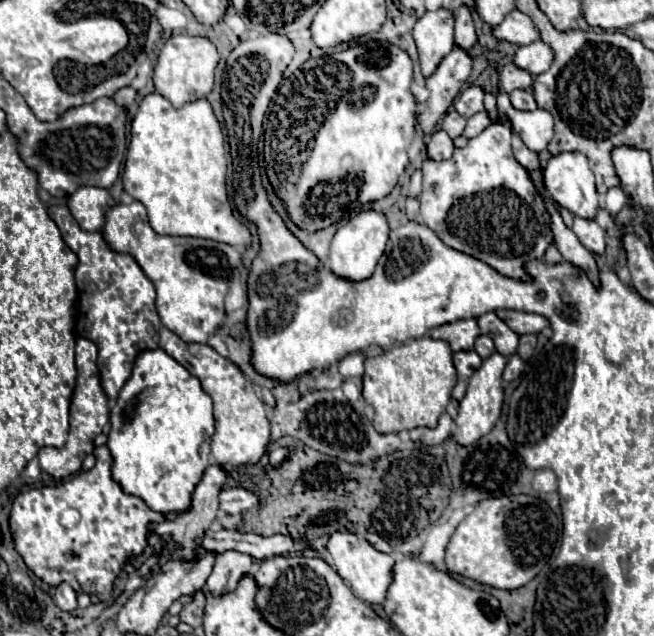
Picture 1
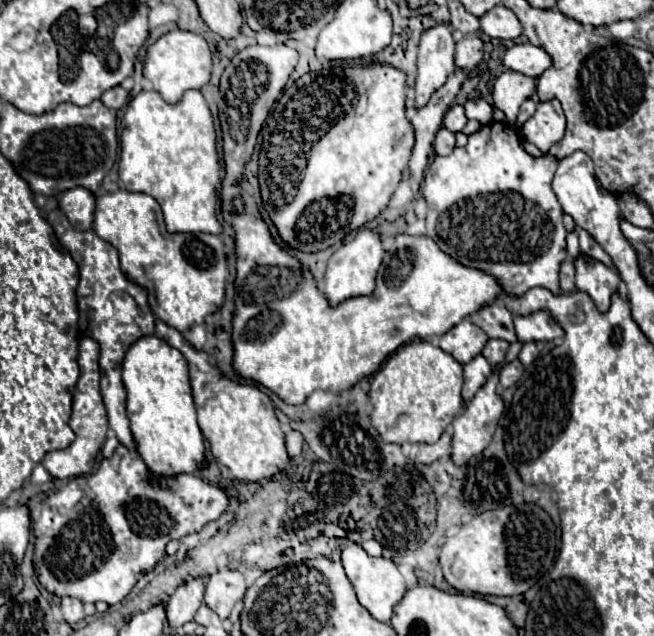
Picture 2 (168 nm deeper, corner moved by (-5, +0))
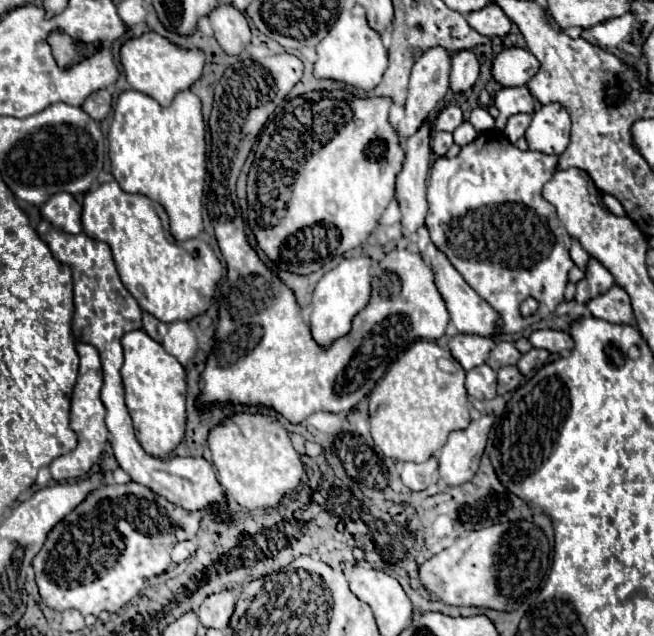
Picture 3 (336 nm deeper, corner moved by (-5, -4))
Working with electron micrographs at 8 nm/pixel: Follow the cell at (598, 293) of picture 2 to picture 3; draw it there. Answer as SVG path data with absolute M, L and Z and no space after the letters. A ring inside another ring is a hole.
M613 285L607 293L591 299L587 307L597 319L617 323L617 325L637 325L629 303L629 295L617 285Z

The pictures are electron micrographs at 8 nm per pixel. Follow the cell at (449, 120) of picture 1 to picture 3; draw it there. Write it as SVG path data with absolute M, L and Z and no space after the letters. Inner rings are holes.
M449 105L439 113L435 121L435 131L455 131L461 123L463 123L461 109L457 105Z

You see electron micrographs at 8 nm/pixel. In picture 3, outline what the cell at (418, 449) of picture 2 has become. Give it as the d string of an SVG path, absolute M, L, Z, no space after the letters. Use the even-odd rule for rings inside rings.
M431 457L425 463L403 463L401 465L401 481L411 491L423 491L431 483L435 483L437 477L437 459Z

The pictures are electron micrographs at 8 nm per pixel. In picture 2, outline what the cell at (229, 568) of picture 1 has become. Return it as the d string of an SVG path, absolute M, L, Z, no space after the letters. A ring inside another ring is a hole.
M221 569L207 579L205 603L221 617L227 619L235 603L243 599L247 591L245 575L237 569Z

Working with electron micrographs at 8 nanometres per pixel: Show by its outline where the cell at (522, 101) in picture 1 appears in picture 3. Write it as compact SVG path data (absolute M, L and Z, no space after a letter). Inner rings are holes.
M517 113L517 115L509 117L507 127L505 127L503 133L507 135L507 139L509 139L511 143L517 143L517 139L521 139L521 137L525 135L529 123L531 123L531 115L529 115L529 113Z

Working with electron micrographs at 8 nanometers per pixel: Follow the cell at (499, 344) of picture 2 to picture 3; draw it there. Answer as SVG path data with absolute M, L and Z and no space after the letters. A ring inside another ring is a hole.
M501 341L491 351L491 355L487 359L487 365L497 371L497 369L501 369L505 365L515 365L519 361L519 357L521 357L521 353L515 349L515 345L511 341Z

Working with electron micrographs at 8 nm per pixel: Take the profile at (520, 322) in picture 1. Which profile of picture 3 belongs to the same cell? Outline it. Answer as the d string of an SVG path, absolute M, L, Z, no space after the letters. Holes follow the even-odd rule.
M541 329L535 331L529 337L531 345L537 349L547 349L549 353L563 353L563 351L571 351L573 349L573 339L569 333L565 331L557 331L557 329Z

